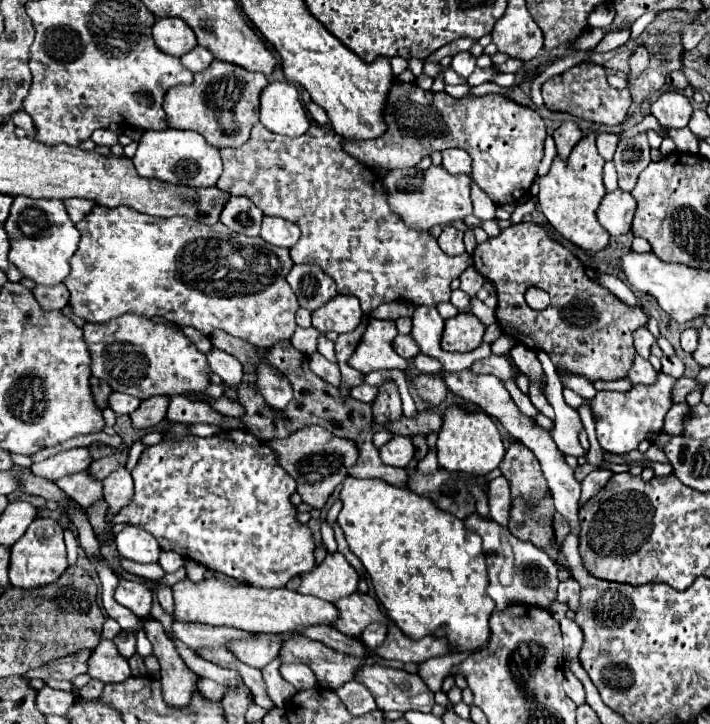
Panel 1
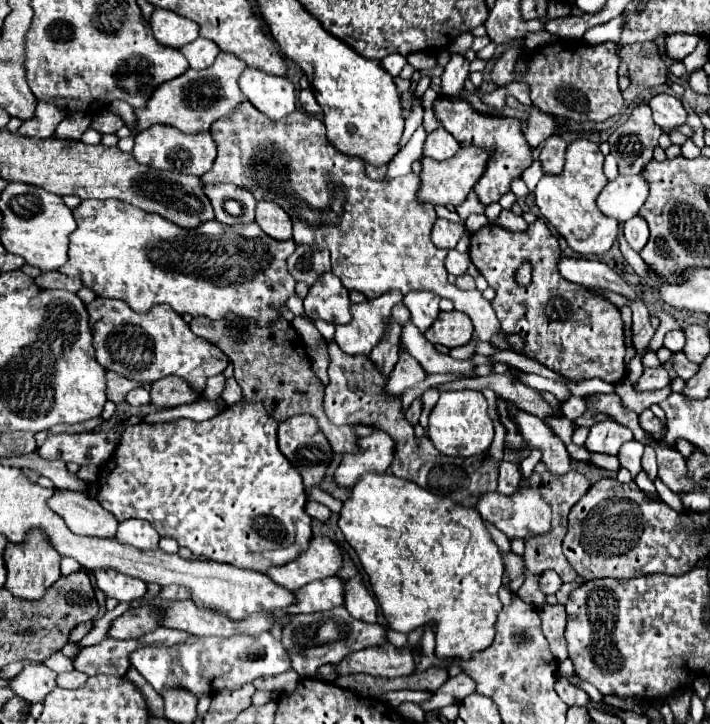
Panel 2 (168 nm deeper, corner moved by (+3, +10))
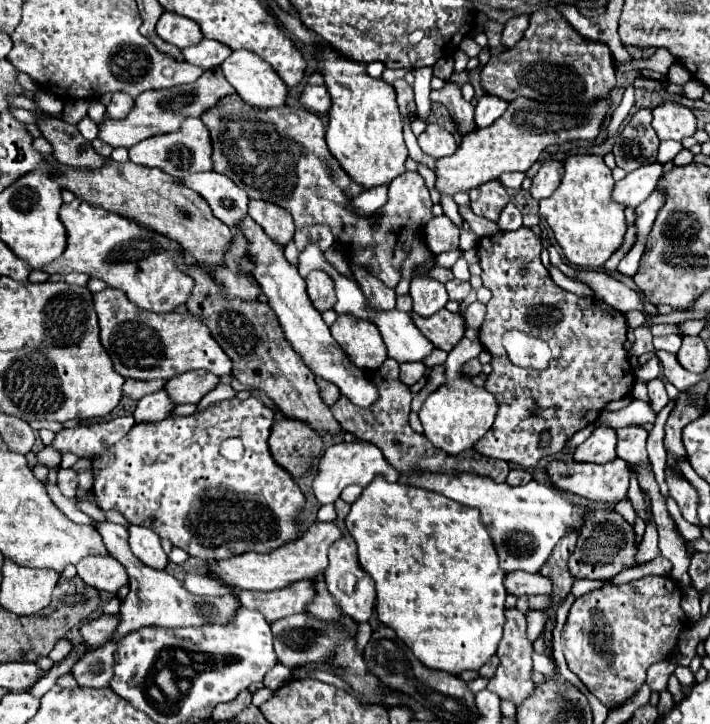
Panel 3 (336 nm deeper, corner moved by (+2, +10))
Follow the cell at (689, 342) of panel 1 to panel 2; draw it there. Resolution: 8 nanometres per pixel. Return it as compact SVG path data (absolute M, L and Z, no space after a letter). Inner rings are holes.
M682 330L668 332L666 338L664 338L664 346L666 346L670 352L680 352L680 350L684 348L684 332L682 332Z

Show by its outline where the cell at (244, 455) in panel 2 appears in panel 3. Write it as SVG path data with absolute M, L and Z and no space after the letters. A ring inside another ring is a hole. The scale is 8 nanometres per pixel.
M251 396L247 400L239 400L239 398L223 400L223 402L215 404L213 408L197 410L195 414L183 416L183 418L165 418L165 420L153 422L153 424L135 424L115 446L111 446L111 450L107 450L107 454L101 454L99 458L93 460L93 474L95 474L93 492L95 492L97 504L103 510L121 512L129 524L139 524L139 526L155 530L161 538L169 538L173 542L173 546L183 548L189 556L195 556L195 558L205 560L205 562L229 560L229 558L233 558L237 554L243 554L243 552L267 554L275 548L281 548L281 546L293 542L299 534L297 516L301 514L301 510L305 506L305 494L295 484L293 476L287 470L283 470L271 456L267 440L271 436L273 422L275 422L275 412L271 408L267 408L259 398Z

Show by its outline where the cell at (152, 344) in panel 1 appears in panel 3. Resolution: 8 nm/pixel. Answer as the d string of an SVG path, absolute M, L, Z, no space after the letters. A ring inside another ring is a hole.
M111 288L95 294L93 302L99 316L101 344L111 356L117 374L135 380L169 380L191 370L207 370L219 377L231 374L231 358L215 344L209 330L193 314L155 314L139 310L135 304L127 302L125 294Z

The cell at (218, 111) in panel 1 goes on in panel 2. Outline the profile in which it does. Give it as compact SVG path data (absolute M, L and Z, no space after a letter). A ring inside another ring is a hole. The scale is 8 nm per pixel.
M220 52L216 56L214 64L208 66L206 70L200 70L200 72L188 70L180 78L164 82L162 86L158 86L158 90L154 90L154 96L150 96L150 102L146 102L146 106L142 110L132 108L134 116L136 116L134 134L138 134L138 132L142 132L142 128L146 130L154 124L174 126L186 134L210 130L214 120L226 116L232 108L236 108L242 100L246 100L238 88L238 78L244 68L246 68L246 64L238 56Z

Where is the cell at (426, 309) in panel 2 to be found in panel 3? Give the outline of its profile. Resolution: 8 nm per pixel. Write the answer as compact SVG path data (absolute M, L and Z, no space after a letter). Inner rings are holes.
M413 278L409 296L413 298L413 312L423 318L429 318L431 314L445 308L449 300L445 286L429 278Z

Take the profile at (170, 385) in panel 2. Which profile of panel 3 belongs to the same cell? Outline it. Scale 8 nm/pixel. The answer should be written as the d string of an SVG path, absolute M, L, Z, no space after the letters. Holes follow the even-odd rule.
M195 370L187 374L179 374L165 382L165 392L173 400L173 404L199 404L199 400L211 392L219 384L215 374L207 374L205 370Z

